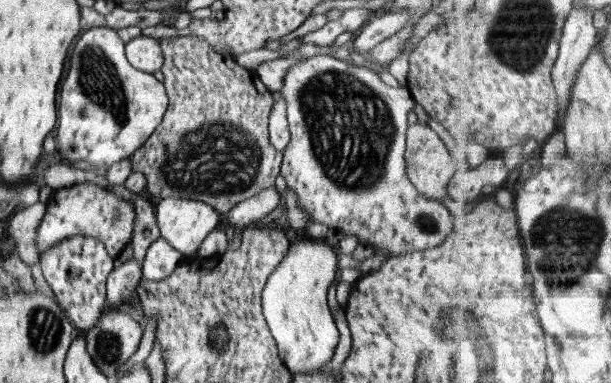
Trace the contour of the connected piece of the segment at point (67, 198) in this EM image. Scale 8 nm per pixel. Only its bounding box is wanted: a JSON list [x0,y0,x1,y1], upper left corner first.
[35,184,135,259]

